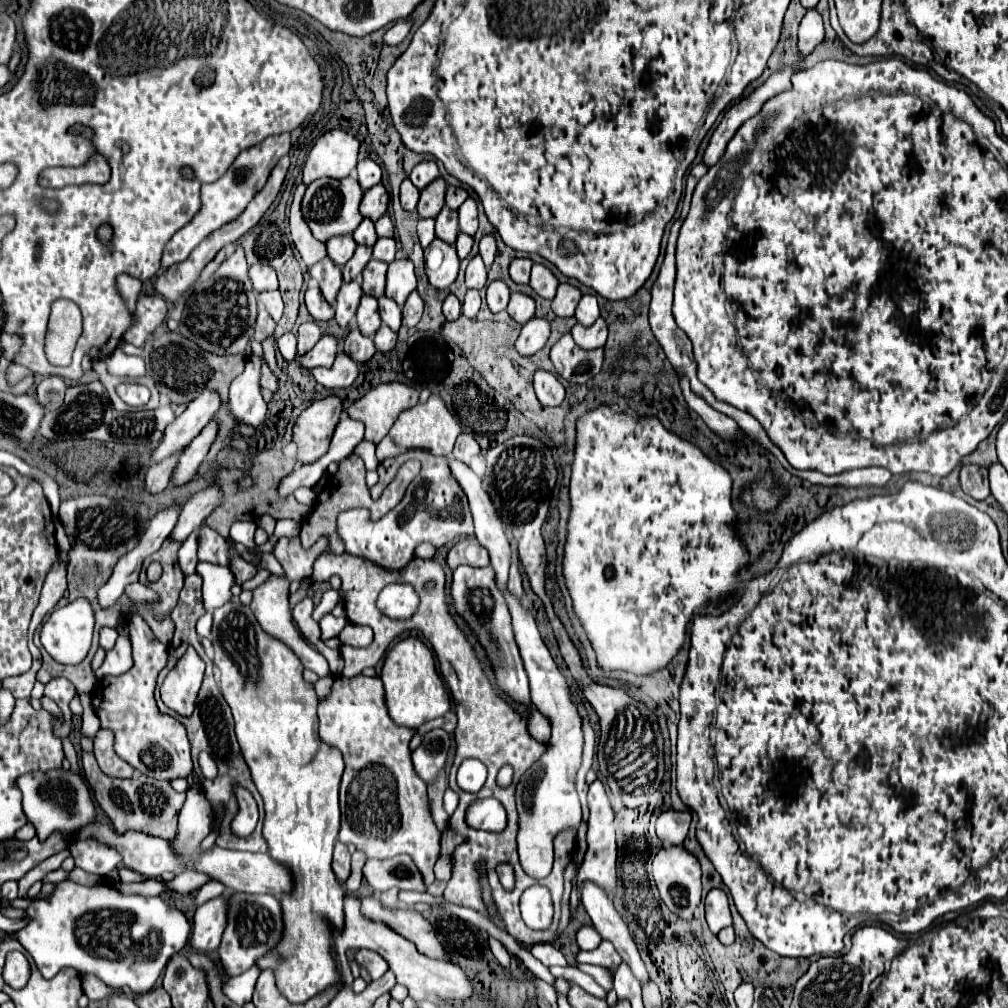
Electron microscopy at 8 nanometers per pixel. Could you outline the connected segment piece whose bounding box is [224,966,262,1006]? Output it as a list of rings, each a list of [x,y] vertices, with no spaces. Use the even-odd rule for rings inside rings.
[[[252,966],[248,972],[244,972],[244,974],[236,976],[236,978],[226,980],[228,984],[224,986],[224,988],[226,988],[224,992],[228,994],[228,998],[230,998],[232,1002],[240,1004],[240,1006],[244,1006],[246,1002],[250,1002],[250,1000],[252,1000],[252,994],[254,994],[254,988],[256,988],[256,980],[258,980],[260,972],[262,972],[260,968]]]

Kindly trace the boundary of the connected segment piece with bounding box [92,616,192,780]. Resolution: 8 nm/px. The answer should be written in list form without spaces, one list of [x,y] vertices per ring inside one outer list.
[[[132,616],[128,620],[128,628],[134,666],[122,676],[106,676],[98,680],[92,692],[92,702],[100,720],[100,728],[108,728],[114,732],[116,754],[144,776],[152,776],[156,780],[186,778],[192,772],[186,728],[176,718],[162,714],[154,700],[156,678],[160,670],[168,664],[168,646],[152,634],[150,626],[140,616]]]

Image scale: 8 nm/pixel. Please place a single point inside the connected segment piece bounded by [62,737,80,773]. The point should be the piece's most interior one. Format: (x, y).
(69, 750)

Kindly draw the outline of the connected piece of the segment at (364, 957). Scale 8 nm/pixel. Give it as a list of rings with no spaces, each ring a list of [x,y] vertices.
[[[358,950],[356,962],[368,968],[372,980],[378,980],[380,976],[384,976],[384,972],[388,972],[388,964],[384,964],[384,958],[372,950]]]

